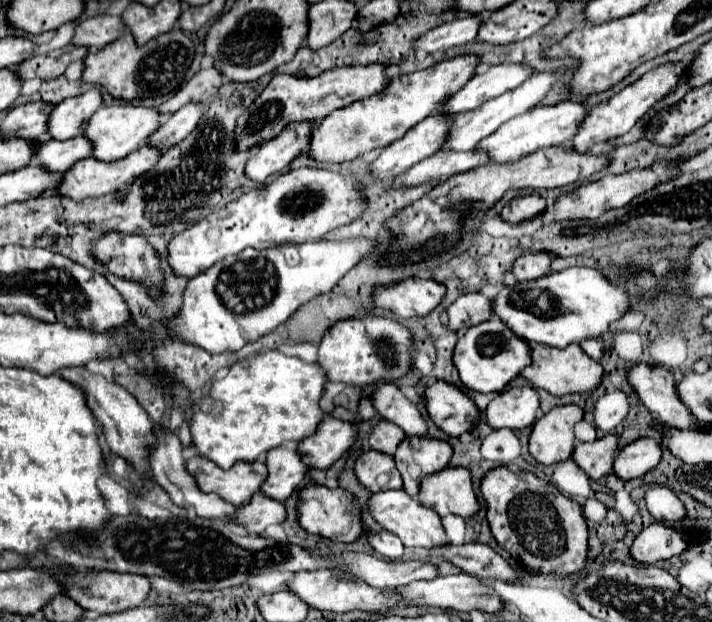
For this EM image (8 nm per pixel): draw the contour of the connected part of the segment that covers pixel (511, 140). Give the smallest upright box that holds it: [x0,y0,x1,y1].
[475,101,589,163]

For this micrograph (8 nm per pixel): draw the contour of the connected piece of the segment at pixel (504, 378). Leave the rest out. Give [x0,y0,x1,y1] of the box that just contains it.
[453,319,531,393]

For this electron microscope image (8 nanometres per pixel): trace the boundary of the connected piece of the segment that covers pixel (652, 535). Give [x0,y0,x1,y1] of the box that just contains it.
[629,523,687,563]

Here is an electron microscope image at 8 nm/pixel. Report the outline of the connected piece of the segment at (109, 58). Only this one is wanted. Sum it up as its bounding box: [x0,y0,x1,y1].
[83,31,195,101]

